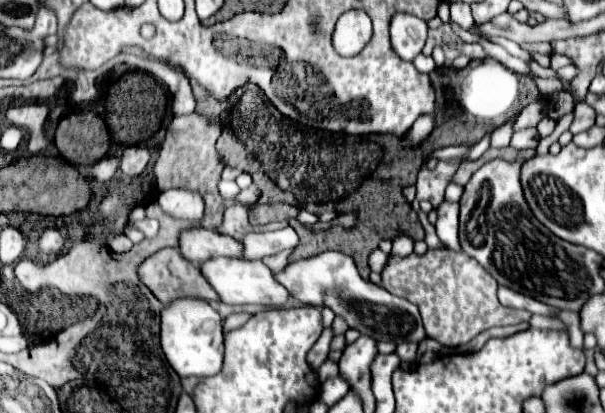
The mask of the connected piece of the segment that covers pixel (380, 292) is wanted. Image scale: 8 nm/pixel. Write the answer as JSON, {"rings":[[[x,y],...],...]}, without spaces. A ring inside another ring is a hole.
{"rings":[[[329,250],[307,260],[291,262],[279,274],[275,274],[275,280],[279,280],[279,284],[283,284],[289,294],[295,296],[301,304],[321,308],[327,306],[335,312],[335,316],[341,316],[349,328],[355,328],[361,334],[371,336],[373,340],[379,340],[379,332],[387,332],[389,336],[405,342],[415,340],[417,344],[427,338],[417,306],[385,292],[385,288],[369,280],[363,280],[351,256],[343,252]]]}

